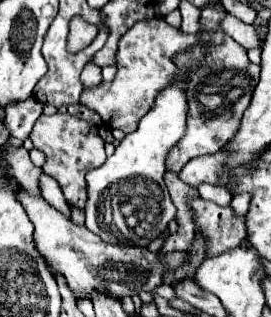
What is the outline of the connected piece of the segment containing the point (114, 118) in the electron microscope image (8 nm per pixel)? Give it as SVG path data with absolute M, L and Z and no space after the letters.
M164 18L136 22L120 38L116 78L112 82L102 82L94 90L84 90L80 102L98 112L110 128L118 128L124 134L130 134L138 126L140 118L150 110L154 96L170 82L170 76L174 76L174 52L186 48L186 44L194 44L194 40L198 40L198 34L182 34Z

